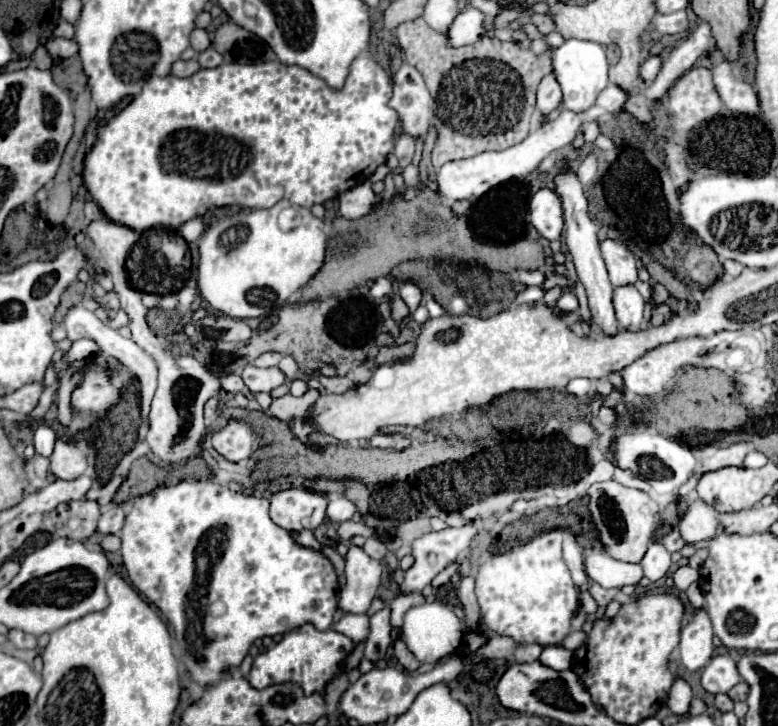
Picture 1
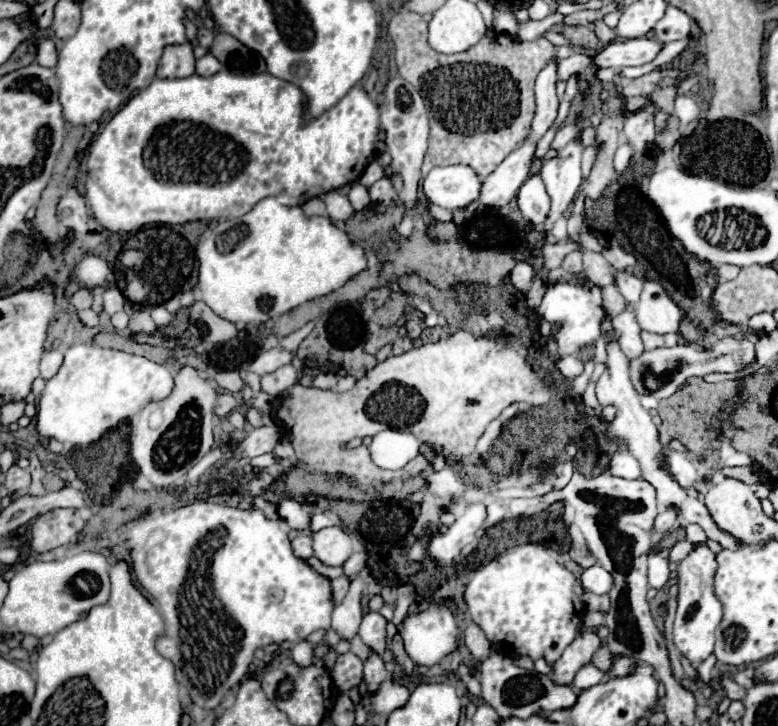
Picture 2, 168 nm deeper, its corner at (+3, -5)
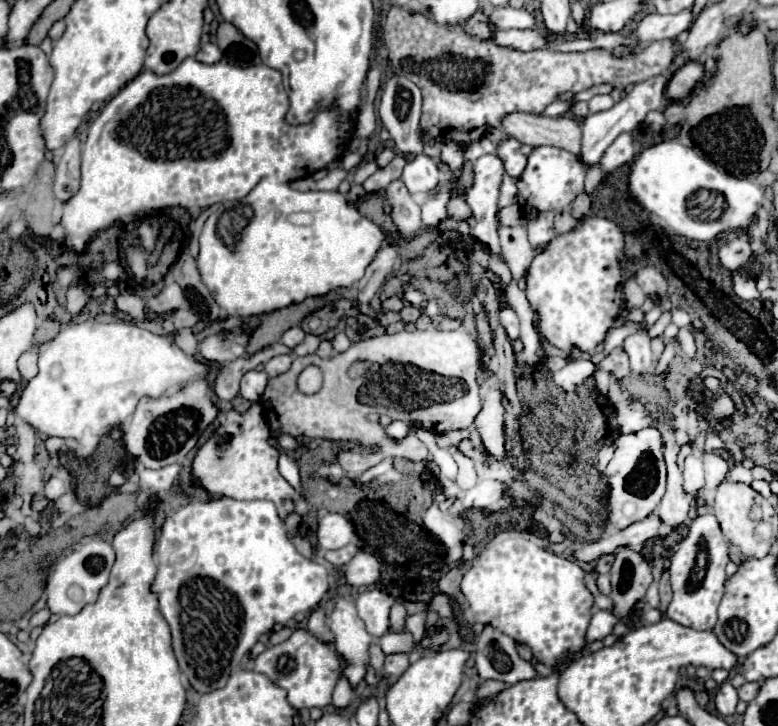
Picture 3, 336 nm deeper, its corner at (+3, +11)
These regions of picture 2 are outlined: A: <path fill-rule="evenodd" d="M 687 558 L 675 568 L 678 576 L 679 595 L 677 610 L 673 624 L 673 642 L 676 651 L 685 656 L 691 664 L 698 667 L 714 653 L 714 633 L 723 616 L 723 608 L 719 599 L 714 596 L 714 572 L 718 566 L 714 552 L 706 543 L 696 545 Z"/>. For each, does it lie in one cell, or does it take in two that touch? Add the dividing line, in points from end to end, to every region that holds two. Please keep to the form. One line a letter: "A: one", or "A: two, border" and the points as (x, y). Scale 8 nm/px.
A: one

